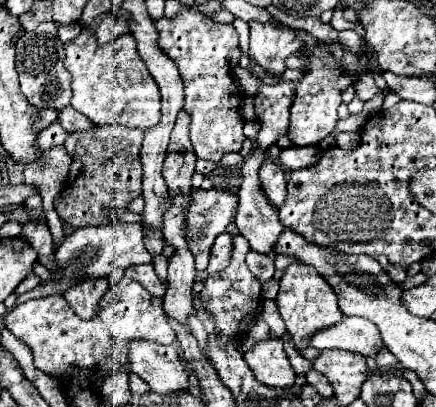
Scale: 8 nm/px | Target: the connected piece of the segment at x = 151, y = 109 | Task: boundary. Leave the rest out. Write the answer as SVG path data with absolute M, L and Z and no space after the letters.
M82 30L80 36L66 46L64 66L72 74L70 106L88 116L96 126L122 124L126 128L146 130L160 120L160 92L150 76L144 60L136 50L132 34L118 36L106 46L98 46L94 34Z

